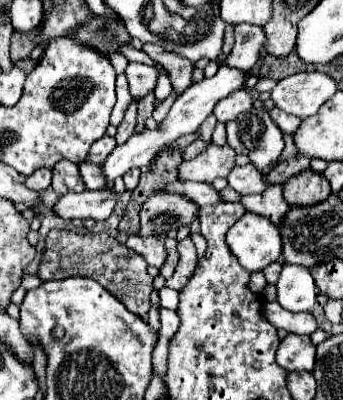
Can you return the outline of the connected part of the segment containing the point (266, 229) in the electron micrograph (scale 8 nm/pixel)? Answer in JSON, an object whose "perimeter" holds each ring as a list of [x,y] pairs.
{"perimeter":[[[250,211],[228,229],[226,243],[238,263],[250,273],[262,271],[282,255],[280,229],[270,219]]]}

